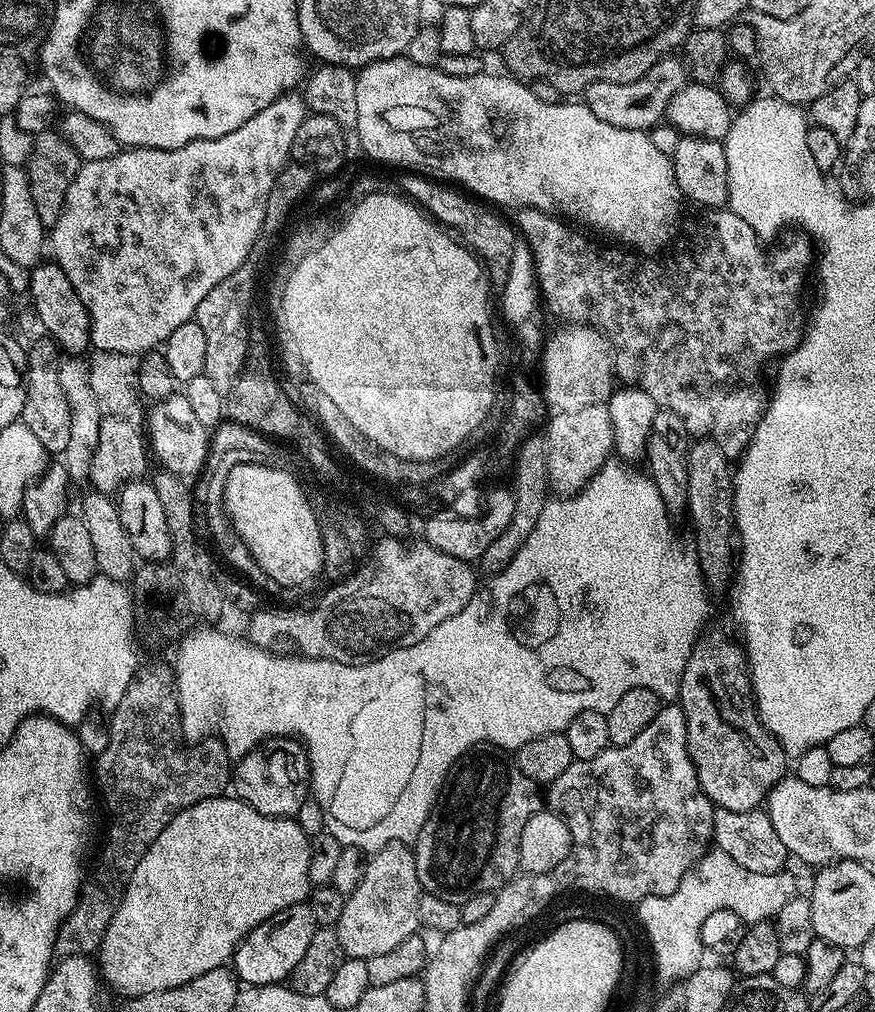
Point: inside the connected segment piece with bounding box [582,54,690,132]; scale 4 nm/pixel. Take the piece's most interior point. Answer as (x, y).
(640, 105)

